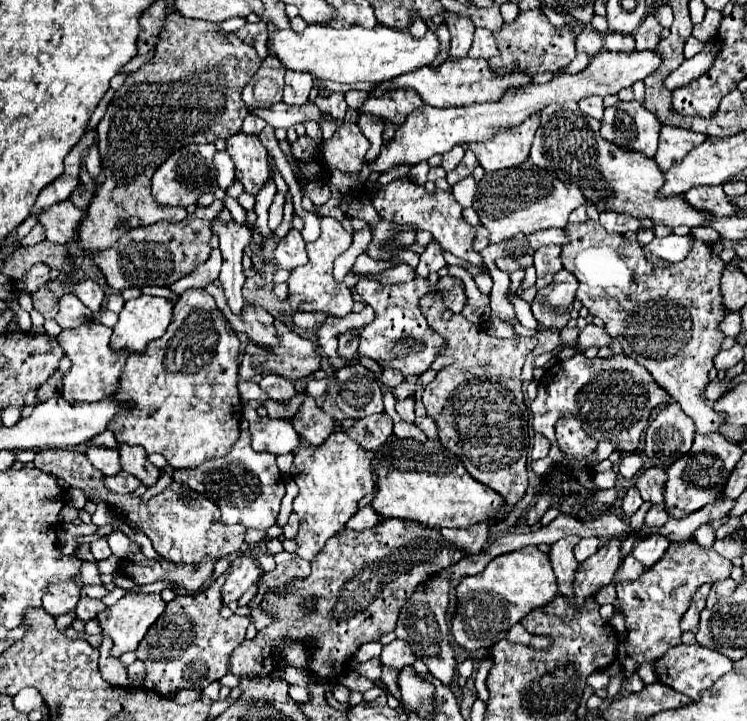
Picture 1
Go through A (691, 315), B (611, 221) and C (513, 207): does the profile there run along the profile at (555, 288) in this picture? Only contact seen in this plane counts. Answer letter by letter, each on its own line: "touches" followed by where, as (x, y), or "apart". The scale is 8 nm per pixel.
A: touches (575, 277)
B: apart
C: apart

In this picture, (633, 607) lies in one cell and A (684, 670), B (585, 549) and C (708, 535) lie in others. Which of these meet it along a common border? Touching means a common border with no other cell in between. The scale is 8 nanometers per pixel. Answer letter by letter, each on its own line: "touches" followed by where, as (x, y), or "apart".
A: touches (667, 651)
B: apart
C: touches (701, 544)

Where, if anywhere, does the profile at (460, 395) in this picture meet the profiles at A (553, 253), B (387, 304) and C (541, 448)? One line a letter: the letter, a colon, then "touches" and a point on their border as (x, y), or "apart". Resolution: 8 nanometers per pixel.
A: apart
B: touches (427, 320)
C: touches (529, 448)

